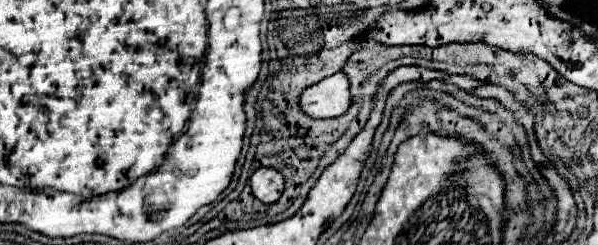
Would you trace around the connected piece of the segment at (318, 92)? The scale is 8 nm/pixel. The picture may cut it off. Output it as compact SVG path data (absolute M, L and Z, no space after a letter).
M343 72L319 80L307 86L299 96L299 108L311 118L335 118L341 116L351 104L349 80Z

